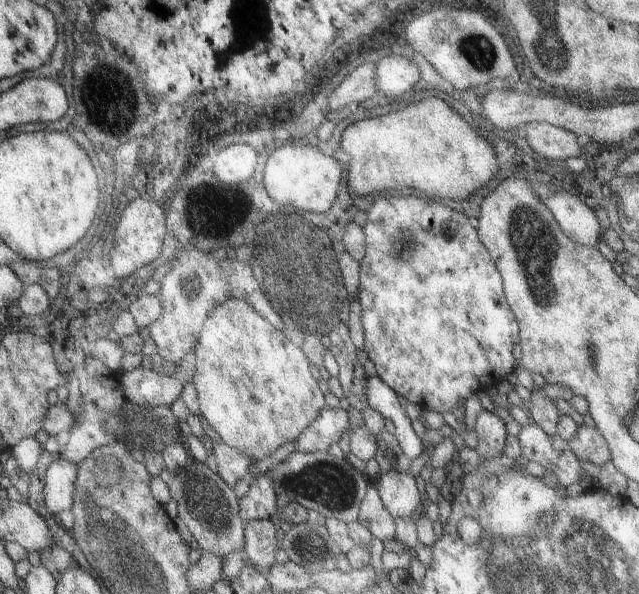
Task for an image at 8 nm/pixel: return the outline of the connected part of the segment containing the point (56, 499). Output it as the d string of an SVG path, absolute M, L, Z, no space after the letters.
M59 455L46 466L42 481L43 502L50 513L60 513L72 507L76 465L64 461Z

